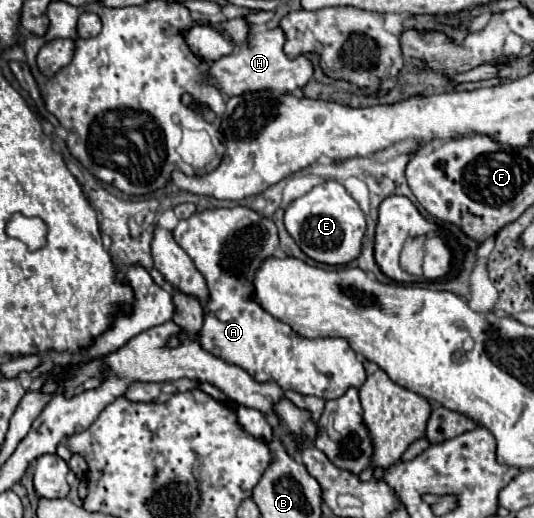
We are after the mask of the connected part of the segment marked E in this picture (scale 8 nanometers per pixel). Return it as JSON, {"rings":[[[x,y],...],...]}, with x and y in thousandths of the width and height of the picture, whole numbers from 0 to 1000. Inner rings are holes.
{"rings":[[[610,349],[581,373],[551,384],[532,411],[532,434],[554,473],[588,504],[607,512],[648,512],[674,492],[685,450],[685,415],[667,384],[633,349]]]}

